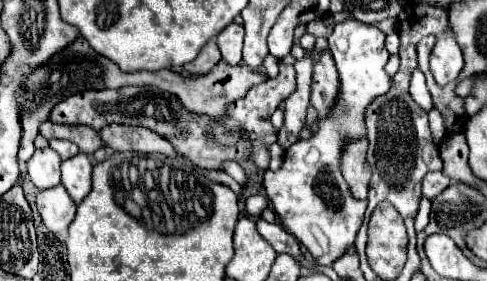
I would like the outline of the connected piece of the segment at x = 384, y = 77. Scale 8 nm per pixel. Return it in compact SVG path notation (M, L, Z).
M357 19L337 23L329 35L329 51L339 73L337 101L319 121L317 131L309 139L291 145L285 151L281 169L269 169L263 183L281 225L307 247L319 265L331 265L355 245L367 201L359 201L351 195L351 189L341 175L341 155L349 141L365 137L367 107L375 97L385 95L391 87L391 77L385 73L389 59L385 33L377 25L359 23Z

